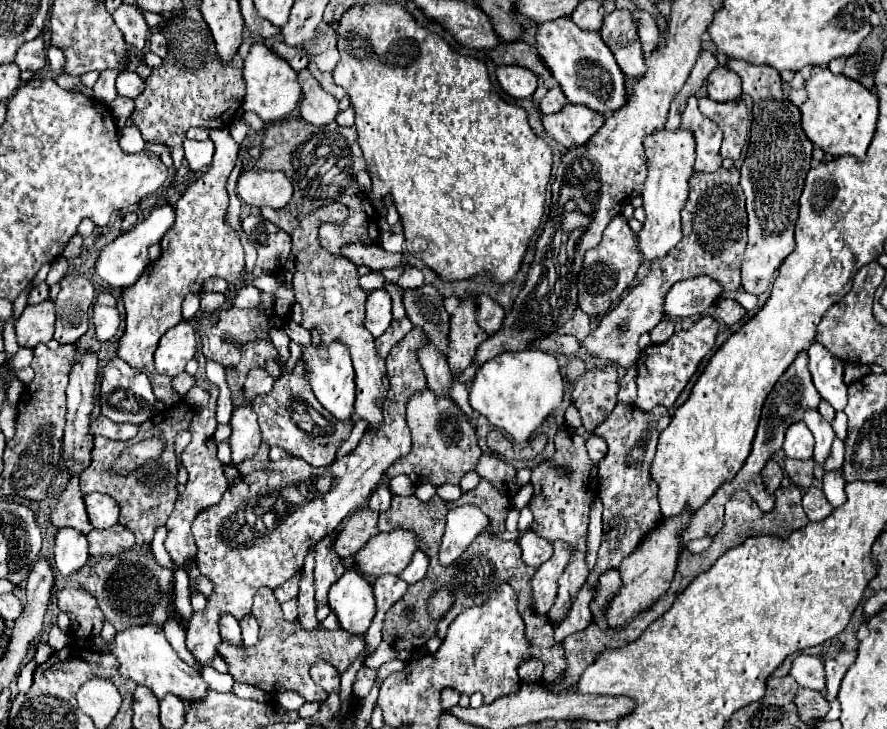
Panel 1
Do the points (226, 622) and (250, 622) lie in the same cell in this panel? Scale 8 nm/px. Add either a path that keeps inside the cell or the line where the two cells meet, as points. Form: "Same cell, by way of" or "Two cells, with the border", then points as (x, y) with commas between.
Two cells, with the border (239, 621), (241, 626), (243, 647)

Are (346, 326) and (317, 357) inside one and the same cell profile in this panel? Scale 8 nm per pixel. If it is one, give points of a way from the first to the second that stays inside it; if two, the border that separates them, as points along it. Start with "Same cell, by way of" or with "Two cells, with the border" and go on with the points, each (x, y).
Two cells, with the border (322, 343), (324, 346), (329, 346), (338, 341), (349, 350), (355, 370), (357, 388), (354, 418)

